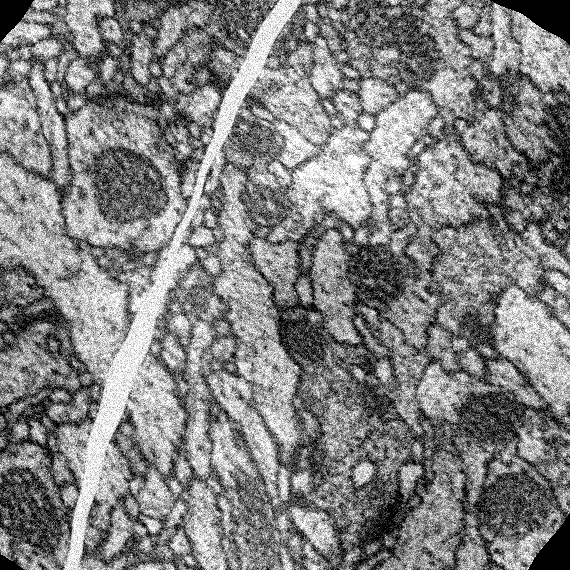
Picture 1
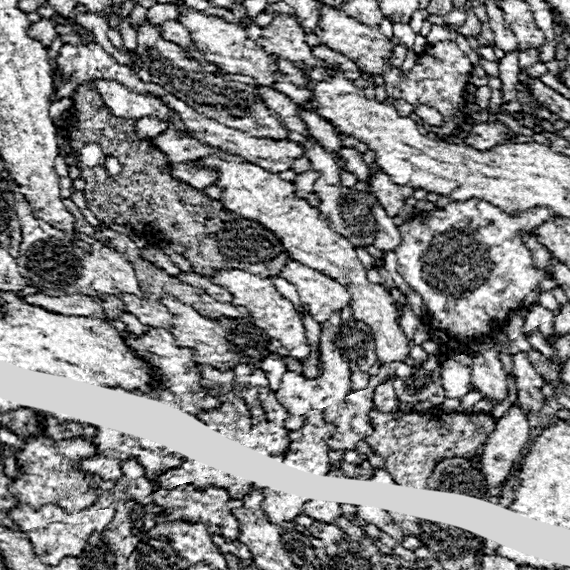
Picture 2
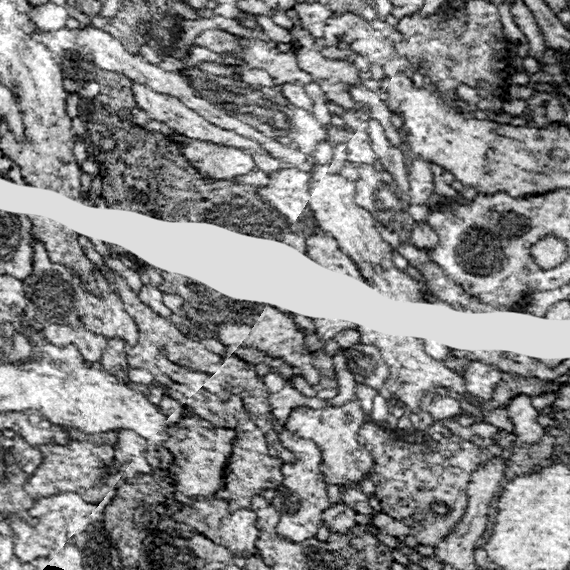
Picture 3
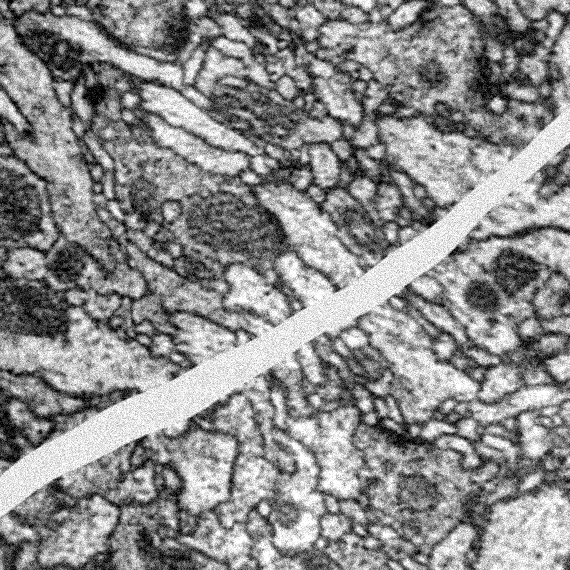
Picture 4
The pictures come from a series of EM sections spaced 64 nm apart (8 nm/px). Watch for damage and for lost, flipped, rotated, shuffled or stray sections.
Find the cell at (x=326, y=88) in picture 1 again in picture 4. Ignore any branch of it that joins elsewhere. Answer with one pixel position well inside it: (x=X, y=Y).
(x=387, y=535)

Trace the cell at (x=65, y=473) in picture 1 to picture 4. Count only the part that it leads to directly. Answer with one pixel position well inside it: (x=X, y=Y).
(x=331, y=9)

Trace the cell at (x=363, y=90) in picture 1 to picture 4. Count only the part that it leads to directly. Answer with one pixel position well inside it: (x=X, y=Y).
(x=332, y=527)

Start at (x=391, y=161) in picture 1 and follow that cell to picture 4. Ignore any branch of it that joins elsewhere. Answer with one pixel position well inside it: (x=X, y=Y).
(x=296, y=519)

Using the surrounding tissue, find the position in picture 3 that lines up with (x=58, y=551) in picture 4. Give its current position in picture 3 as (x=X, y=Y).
(x=37, y=548)

